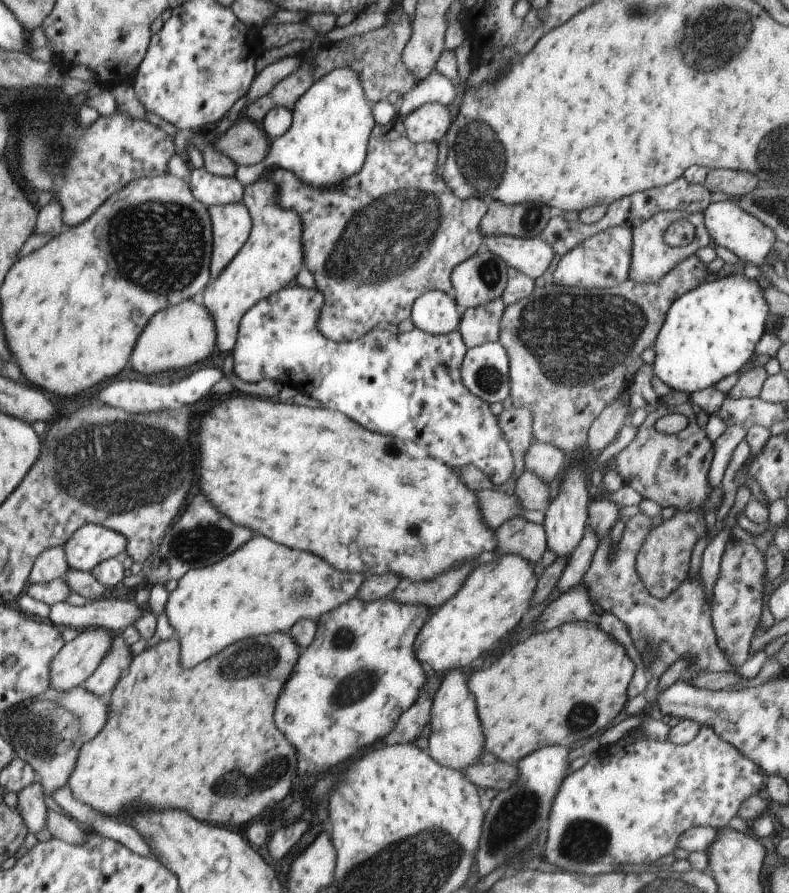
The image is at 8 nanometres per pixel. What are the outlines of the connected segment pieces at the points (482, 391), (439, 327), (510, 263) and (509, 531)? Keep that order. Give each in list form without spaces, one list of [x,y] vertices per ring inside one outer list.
[[[499,341],[488,342],[467,350],[460,376],[474,396],[491,405],[510,396],[509,370],[504,346]]]
[[[436,290],[422,294],[422,296],[414,302],[411,311],[411,319],[416,328],[424,330],[426,334],[432,334],[432,336],[446,336],[446,334],[456,331],[460,325],[461,318],[462,310],[459,310],[458,306],[456,306],[453,294]]]
[[[486,236],[483,249],[496,254],[509,268],[532,280],[545,276],[556,252],[541,237]]]
[[[510,518],[505,526],[496,529],[495,556],[512,554],[522,556],[528,564],[534,565],[547,549],[545,529],[524,518]]]

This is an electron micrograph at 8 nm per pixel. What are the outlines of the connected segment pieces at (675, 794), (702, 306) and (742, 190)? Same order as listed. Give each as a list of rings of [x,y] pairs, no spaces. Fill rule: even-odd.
[[[706,724],[700,725],[698,734],[694,740],[690,740],[688,744],[676,745],[668,741],[647,740],[639,741],[632,744],[614,743],[606,747],[601,747],[596,752],[589,756],[588,762],[566,776],[566,780],[562,782],[558,794],[552,804],[549,822],[548,835],[546,836],[545,850],[542,858],[545,858],[550,864],[555,865],[560,872],[574,872],[576,874],[586,874],[586,876],[596,876],[598,874],[622,873],[617,870],[620,866],[632,864],[632,866],[648,866],[648,864],[655,863],[664,856],[673,854],[674,850],[678,848],[678,838],[690,830],[690,828],[698,826],[712,826],[712,828],[729,827],[729,822],[736,817],[742,802],[750,796],[763,793],[766,784],[766,775],[760,766],[756,766],[750,758],[746,758],[742,752],[739,752],[730,742],[722,740],[712,726]]]
[[[736,271],[732,276],[726,276],[725,278],[712,278],[706,283],[702,283],[696,289],[686,292],[683,296],[680,296],[668,310],[666,314],[665,322],[657,336],[653,350],[656,353],[656,360],[654,360],[654,375],[660,378],[664,384],[666,384],[670,389],[680,390],[688,394],[693,394],[694,392],[705,390],[709,387],[714,387],[720,380],[730,376],[731,374],[738,374],[740,369],[747,364],[748,360],[752,355],[755,354],[756,344],[762,336],[765,334],[765,328],[767,327],[767,317],[769,316],[769,307],[764,300],[764,288],[763,283],[757,280],[748,280],[744,278],[742,272]]]
[[[710,169],[707,172],[705,188],[708,192],[722,192],[728,196],[742,196],[754,191],[758,178],[750,172],[732,169]]]

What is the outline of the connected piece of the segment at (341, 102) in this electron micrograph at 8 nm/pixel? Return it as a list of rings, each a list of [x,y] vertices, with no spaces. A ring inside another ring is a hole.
[[[352,67],[332,69],[296,102],[290,129],[272,142],[264,164],[284,169],[314,188],[342,186],[364,166],[375,126],[372,108]]]

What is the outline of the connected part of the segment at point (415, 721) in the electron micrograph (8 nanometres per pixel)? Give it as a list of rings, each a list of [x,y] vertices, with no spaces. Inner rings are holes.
[[[426,692],[420,693],[414,705],[402,714],[400,720],[396,722],[394,730],[382,741],[386,745],[414,744],[421,736],[420,734],[422,734],[426,724],[430,723],[432,702],[432,696],[429,696]]]

